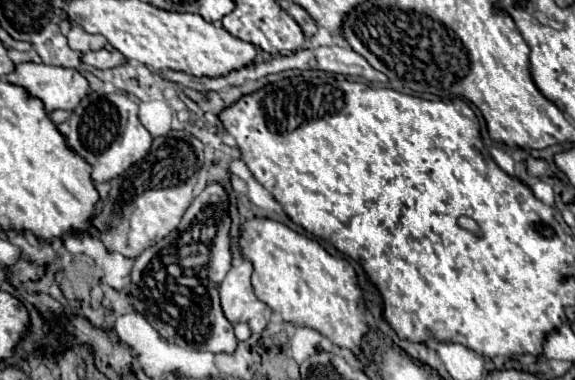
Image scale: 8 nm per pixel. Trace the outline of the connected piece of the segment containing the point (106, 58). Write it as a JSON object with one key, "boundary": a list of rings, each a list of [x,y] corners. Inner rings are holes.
{"boundary":[[[108,49],[88,51],[88,53],[84,53],[82,61],[92,65],[92,67],[96,67],[96,69],[112,69],[112,67],[128,63],[126,57],[120,51],[116,51],[116,49],[112,49],[112,51],[108,51]]]}

